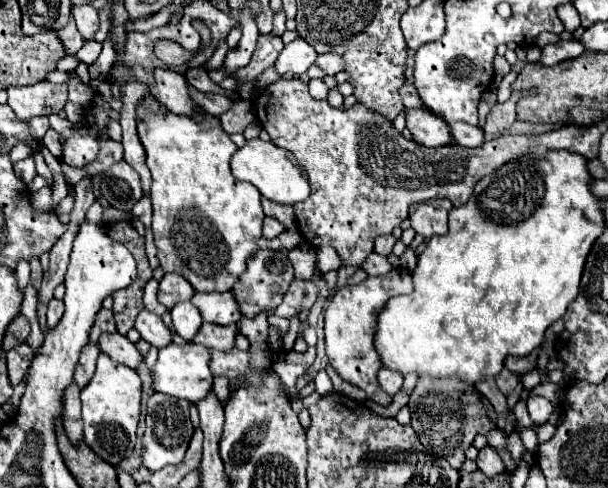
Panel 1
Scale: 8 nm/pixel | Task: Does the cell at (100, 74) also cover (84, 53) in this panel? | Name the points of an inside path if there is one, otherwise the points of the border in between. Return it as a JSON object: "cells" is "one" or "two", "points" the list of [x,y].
{"cells":"two","points":[[88,66],[92,65],[98,59],[103,48],[102,43]]}

